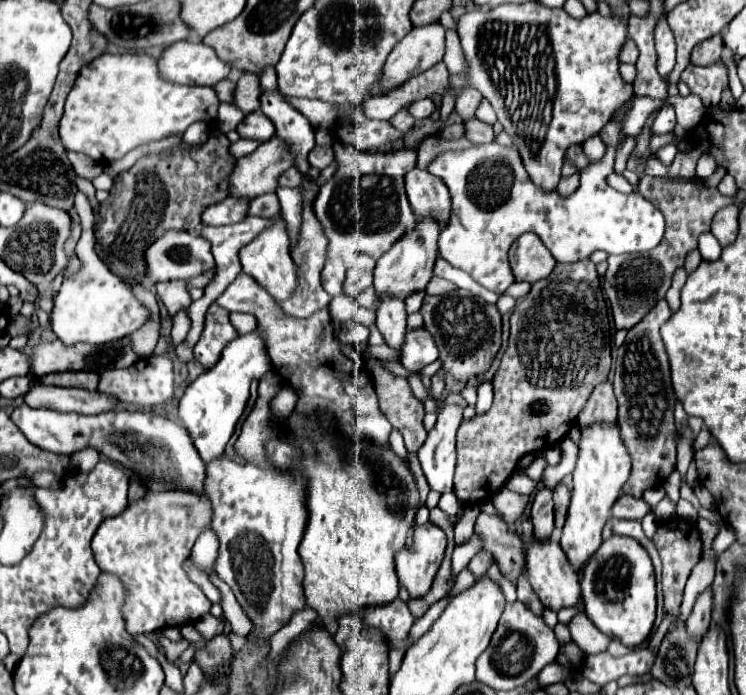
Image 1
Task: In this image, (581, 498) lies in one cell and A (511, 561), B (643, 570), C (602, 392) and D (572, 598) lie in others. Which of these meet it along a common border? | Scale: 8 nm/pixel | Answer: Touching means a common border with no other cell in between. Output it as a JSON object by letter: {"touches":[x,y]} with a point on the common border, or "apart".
{"A":"apart","B":{"touches":[590,556]},"C":{"touches":[599,422]},"D":{"touches":[566,557]}}

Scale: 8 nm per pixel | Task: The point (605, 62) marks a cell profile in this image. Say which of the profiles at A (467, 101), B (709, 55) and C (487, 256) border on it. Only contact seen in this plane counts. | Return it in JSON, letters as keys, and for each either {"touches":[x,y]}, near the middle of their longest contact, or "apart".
{"A":{"touches":[467,88]},"B":"apart","C":{"touches":[527,173]}}

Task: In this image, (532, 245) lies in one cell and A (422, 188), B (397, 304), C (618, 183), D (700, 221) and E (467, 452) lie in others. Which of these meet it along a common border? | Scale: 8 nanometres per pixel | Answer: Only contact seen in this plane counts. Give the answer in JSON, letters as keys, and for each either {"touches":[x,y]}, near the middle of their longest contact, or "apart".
{"A":"apart","B":"apart","C":"apart","D":"apart","E":{"touches":[546,276]}}

